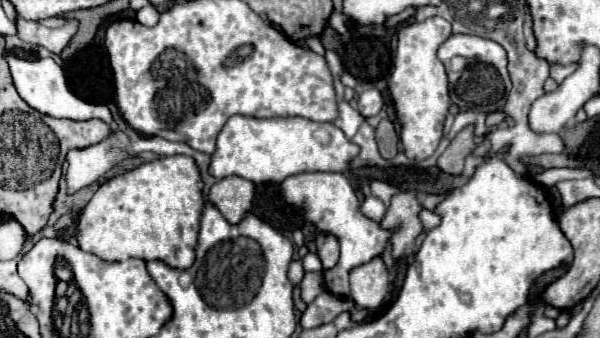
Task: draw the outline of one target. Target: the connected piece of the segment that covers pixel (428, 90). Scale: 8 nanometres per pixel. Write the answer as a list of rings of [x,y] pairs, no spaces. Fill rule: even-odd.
[[[430,17],[422,23],[410,23],[406,27],[400,27],[398,31],[398,51],[388,89],[394,99],[394,109],[400,123],[400,141],[404,145],[404,155],[410,159],[430,157],[442,139],[450,95],[448,77],[442,61],[436,57],[436,51],[450,35],[450,23],[442,17]]]

